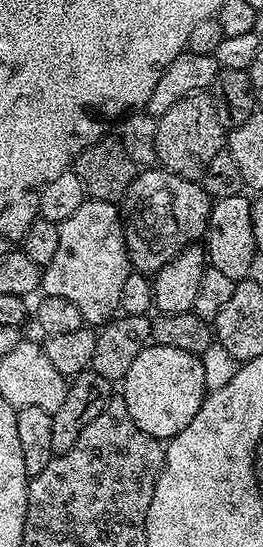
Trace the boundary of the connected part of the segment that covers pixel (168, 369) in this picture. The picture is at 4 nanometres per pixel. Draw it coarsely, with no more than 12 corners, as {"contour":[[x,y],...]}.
{"contour":[[154,342],[121,398],[146,436],[181,434],[208,393],[199,356]]}

